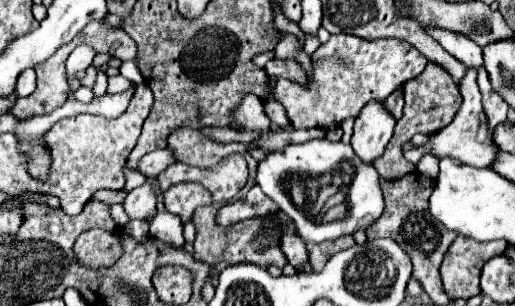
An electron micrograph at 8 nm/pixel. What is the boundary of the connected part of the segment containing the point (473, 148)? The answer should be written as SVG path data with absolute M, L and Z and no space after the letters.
M476 67L466 69L466 75L460 81L460 93L462 93L464 101L462 101L456 117L452 119L452 123L442 127L440 131L432 133L426 145L412 147L410 151L404 151L406 161L416 165L426 153L432 153L432 155L436 155L440 159L442 157L454 157L460 163L470 165L470 167L490 167L492 165L492 155L496 155L498 147L494 143L488 143L488 129L484 127L484 107L482 107L480 91L478 91L478 85L476 85L476 75L478 75Z

